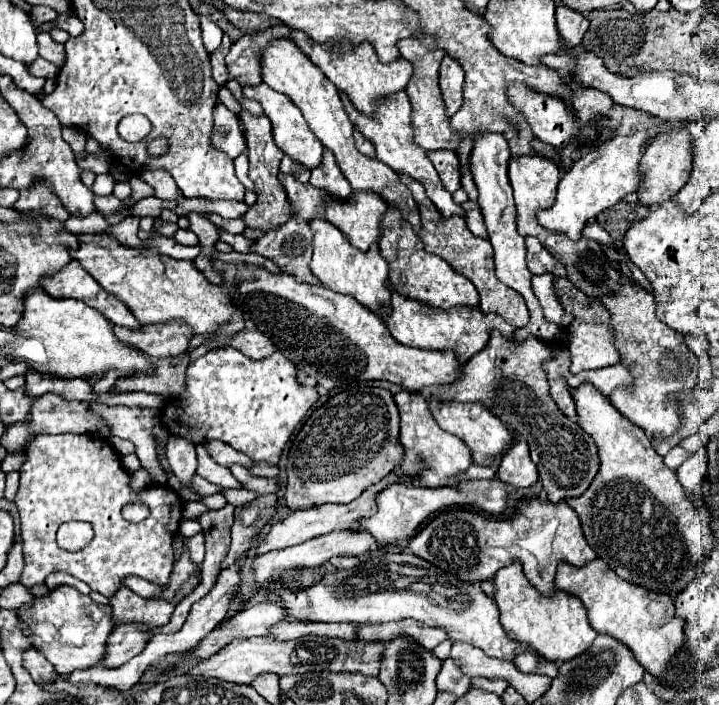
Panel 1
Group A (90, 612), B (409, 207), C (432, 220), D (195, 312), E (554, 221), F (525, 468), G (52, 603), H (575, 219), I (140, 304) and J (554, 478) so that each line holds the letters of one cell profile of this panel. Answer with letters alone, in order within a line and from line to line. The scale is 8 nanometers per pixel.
A G
B
C
D I
E H
F
J

